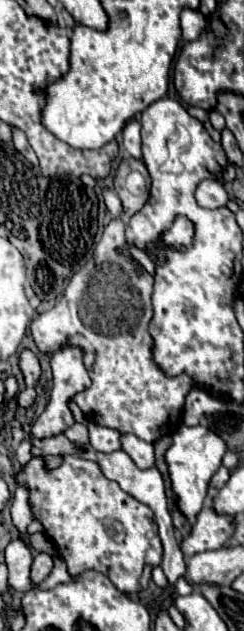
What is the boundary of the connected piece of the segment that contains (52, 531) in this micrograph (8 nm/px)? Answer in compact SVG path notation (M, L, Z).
M63 456L63 464L53 472L47 472L41 460L33 458L27 464L25 472L17 474L17 482L29 486L29 504L33 508L33 514L43 524L45 534L55 542L55 548L59 556L67 562L67 572L71 576L79 576L85 570L97 570L109 576L109 580L125 594L137 594L147 588L151 580L151 570L161 564L163 556L157 524L149 506L123 492L117 482L107 480L97 464L81 460L77 456Z

